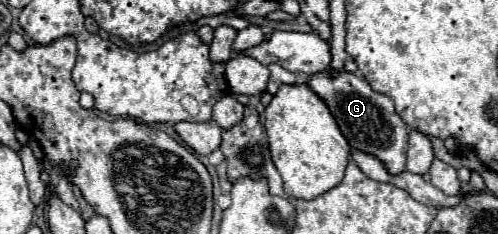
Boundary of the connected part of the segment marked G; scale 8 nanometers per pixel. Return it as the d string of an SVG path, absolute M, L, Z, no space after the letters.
M342 71L336 77L330 77L328 73L320 73L320 75L312 75L308 79L308 85L312 87L312 91L316 91L316 95L320 95L326 101L326 105L330 107L332 115L340 125L342 135L348 139L352 149L378 157L394 175L404 171L408 129L406 123L394 111L394 103L390 97L372 91L360 73Z

